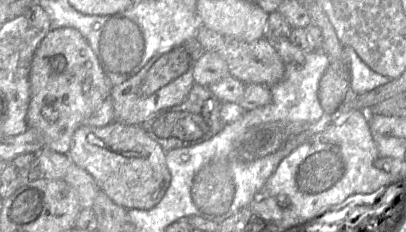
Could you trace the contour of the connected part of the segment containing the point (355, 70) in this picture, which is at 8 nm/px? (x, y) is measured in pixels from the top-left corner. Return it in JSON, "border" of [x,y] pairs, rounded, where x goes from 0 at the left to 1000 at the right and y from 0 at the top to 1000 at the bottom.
{"border":[[[845,198],[847,267],[860,289],[865,384],[872,401],[892,405],[933,371],[953,362],[961,336],[911,297],[860,198]]]}

